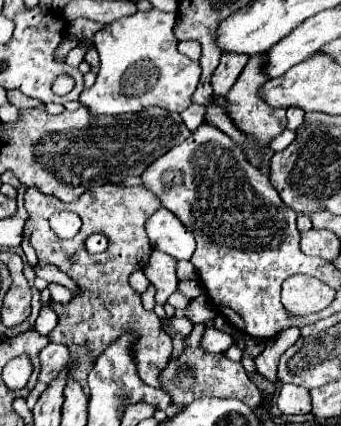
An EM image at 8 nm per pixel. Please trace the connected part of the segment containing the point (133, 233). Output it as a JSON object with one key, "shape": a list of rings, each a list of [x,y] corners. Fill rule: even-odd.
{"shape":[[[119,185],[91,187],[73,203],[57,201],[53,195],[43,195],[33,187],[25,191],[25,209],[29,213],[29,219],[23,227],[23,235],[35,247],[39,263],[63,269],[81,287],[81,293],[75,299],[71,299],[69,305],[53,303],[53,309],[59,315],[59,323],[49,333],[49,341],[67,347],[87,345],[89,355],[95,361],[115,339],[119,339],[119,335],[131,331],[137,335],[133,343],[133,357],[137,363],[139,379],[151,387],[161,387],[159,375],[167,367],[173,347],[171,347],[171,337],[161,329],[157,315],[153,311],[143,311],[141,297],[129,287],[129,275],[135,269],[143,269],[149,261],[151,245],[145,233],[145,221],[159,207],[161,201],[145,187],[119,187]],[[57,211],[73,211],[81,217],[83,225],[75,237],[61,239],[51,231],[47,221]],[[91,233],[103,233],[107,237],[109,245],[105,253],[99,255],[87,253],[85,239]]]}

